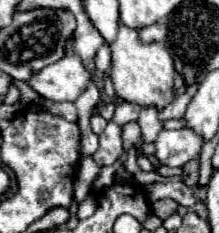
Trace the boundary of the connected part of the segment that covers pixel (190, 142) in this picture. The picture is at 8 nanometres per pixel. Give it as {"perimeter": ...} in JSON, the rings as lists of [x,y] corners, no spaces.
{"perimeter":[[[178,129],[178,131],[160,131],[156,139],[154,157],[160,165],[168,167],[182,167],[190,159],[194,159],[202,149],[202,139],[192,129]]]}

